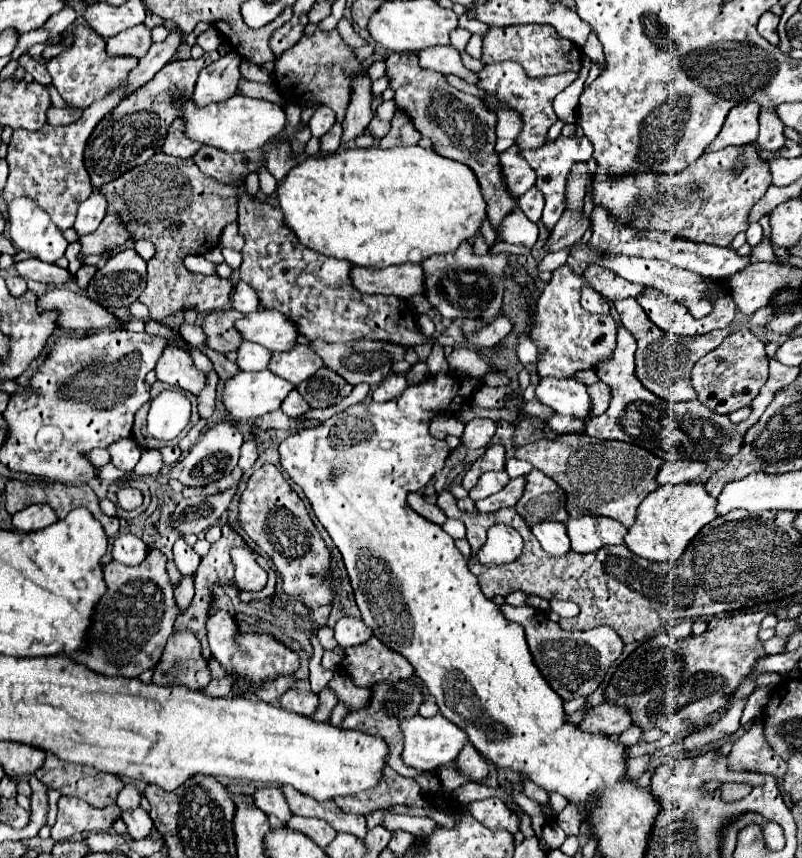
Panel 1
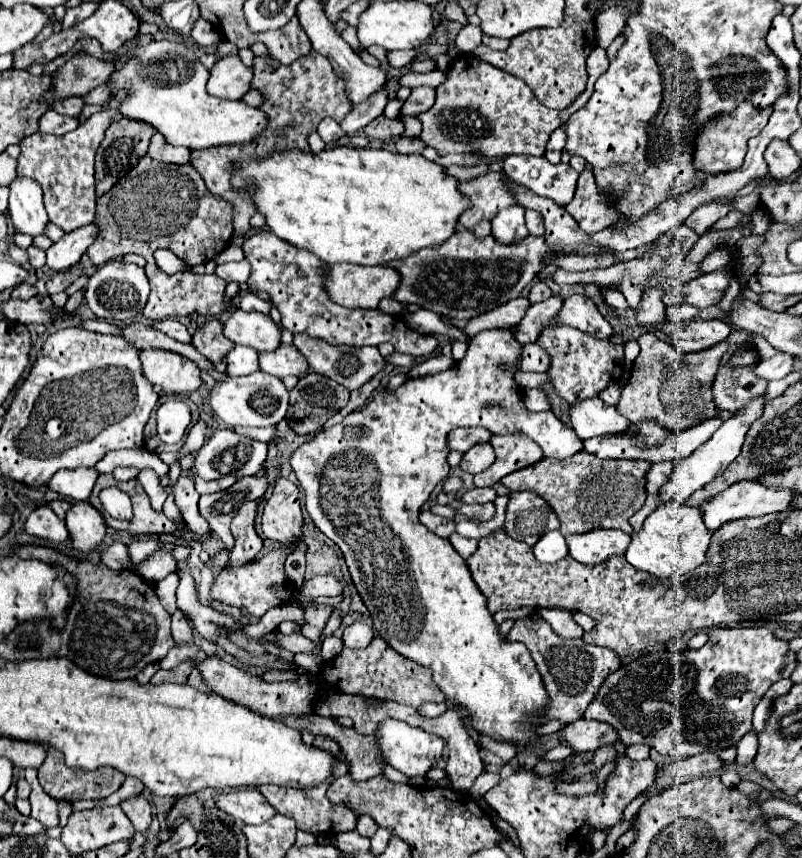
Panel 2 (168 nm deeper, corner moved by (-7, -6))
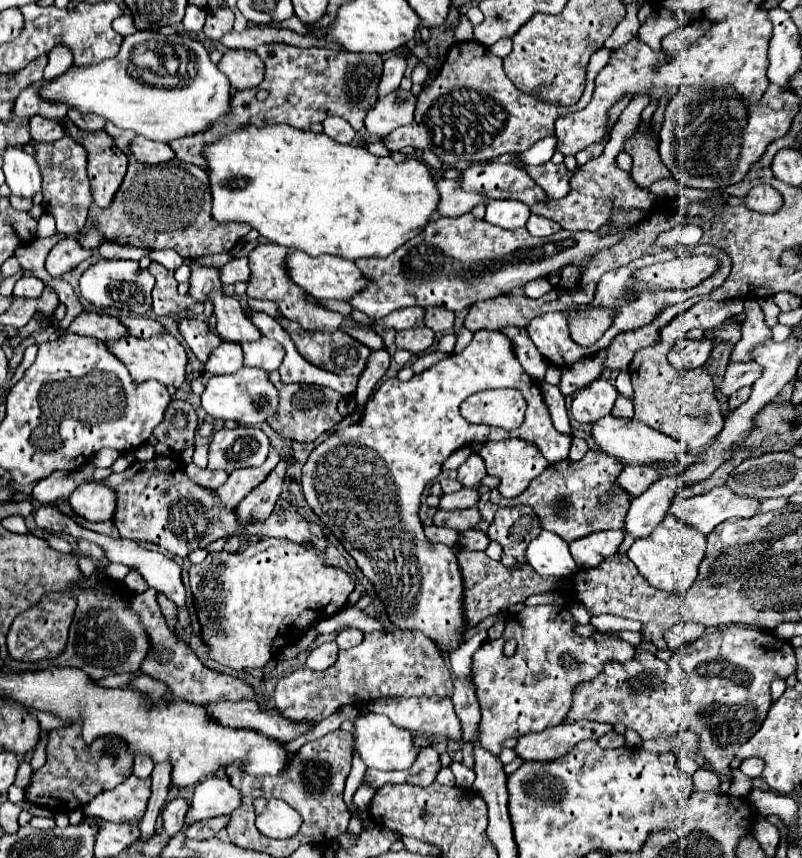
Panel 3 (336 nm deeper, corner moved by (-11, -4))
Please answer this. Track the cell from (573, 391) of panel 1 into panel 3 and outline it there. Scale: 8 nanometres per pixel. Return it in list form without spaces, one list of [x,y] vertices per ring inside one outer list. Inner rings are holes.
[[[607,415],[601,417],[599,421],[595,421],[591,435],[595,439],[595,443],[609,455],[617,457],[619,461],[623,461],[625,465],[645,465],[645,463],[655,463],[655,461],[675,461],[679,457],[683,457],[687,453],[687,447],[679,441],[675,441],[669,435],[663,435],[655,429],[651,429],[649,425],[643,425],[641,421],[635,419],[625,419],[625,417],[615,417],[615,415]]]

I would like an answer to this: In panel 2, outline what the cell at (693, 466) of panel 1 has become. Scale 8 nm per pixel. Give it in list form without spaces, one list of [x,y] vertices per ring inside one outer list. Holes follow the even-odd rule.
[[[661,461],[661,463],[653,463],[649,467],[649,471],[645,473],[645,491],[647,493],[657,493],[659,487],[663,487],[663,483],[667,483],[667,475],[671,475],[671,467],[673,463],[667,463],[667,461]]]

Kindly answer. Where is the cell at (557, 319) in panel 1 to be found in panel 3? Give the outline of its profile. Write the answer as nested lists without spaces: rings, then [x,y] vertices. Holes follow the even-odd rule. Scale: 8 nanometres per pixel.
[[[597,377],[587,387],[577,391],[571,403],[571,415],[581,423],[593,423],[607,415],[615,403],[617,389],[609,377]]]

